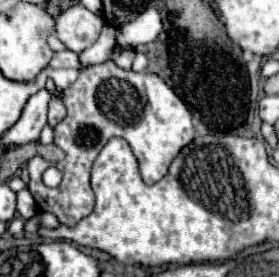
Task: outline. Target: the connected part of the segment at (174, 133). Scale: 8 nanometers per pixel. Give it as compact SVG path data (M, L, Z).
M103 62L81 70L79 78L65 88L63 104L67 108L67 116L55 126L53 140L65 152L65 158L53 164L63 174L61 184L57 188L47 188L43 184L41 176L51 164L41 156L31 158L27 162L27 170L29 190L39 210L53 212L65 226L75 226L81 218L91 214L95 198L89 186L89 172L93 160L109 138L125 138L139 160L143 182L155 184L167 174L169 164L179 154L179 150L195 136L189 108L161 76L151 72L123 70L115 62Z

